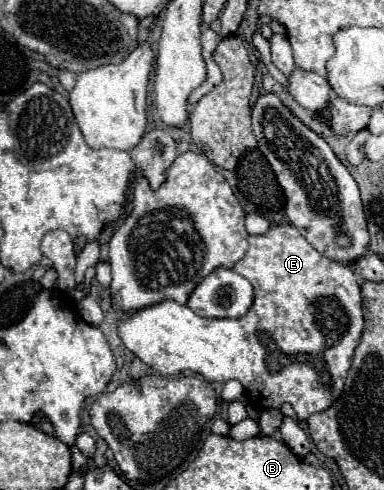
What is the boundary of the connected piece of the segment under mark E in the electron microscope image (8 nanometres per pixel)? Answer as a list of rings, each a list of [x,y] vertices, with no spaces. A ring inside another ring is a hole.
[[[274,224],[266,234],[250,236],[250,248],[234,270],[250,280],[256,292],[246,316],[204,318],[194,314],[188,306],[164,300],[120,322],[118,334],[126,348],[162,376],[194,372],[208,382],[238,380],[246,390],[248,402],[262,410],[278,410],[282,404],[290,404],[300,420],[308,420],[312,414],[330,408],[344,390],[344,380],[364,330],[360,286],[354,272],[344,264],[320,256],[290,224]]]

